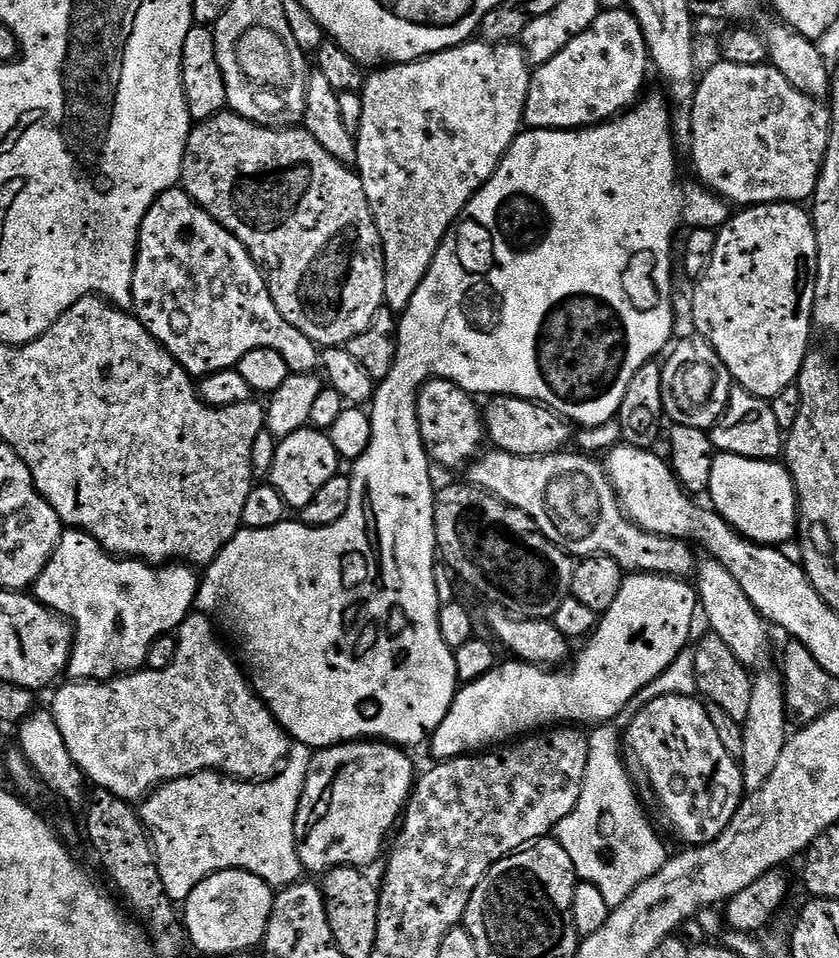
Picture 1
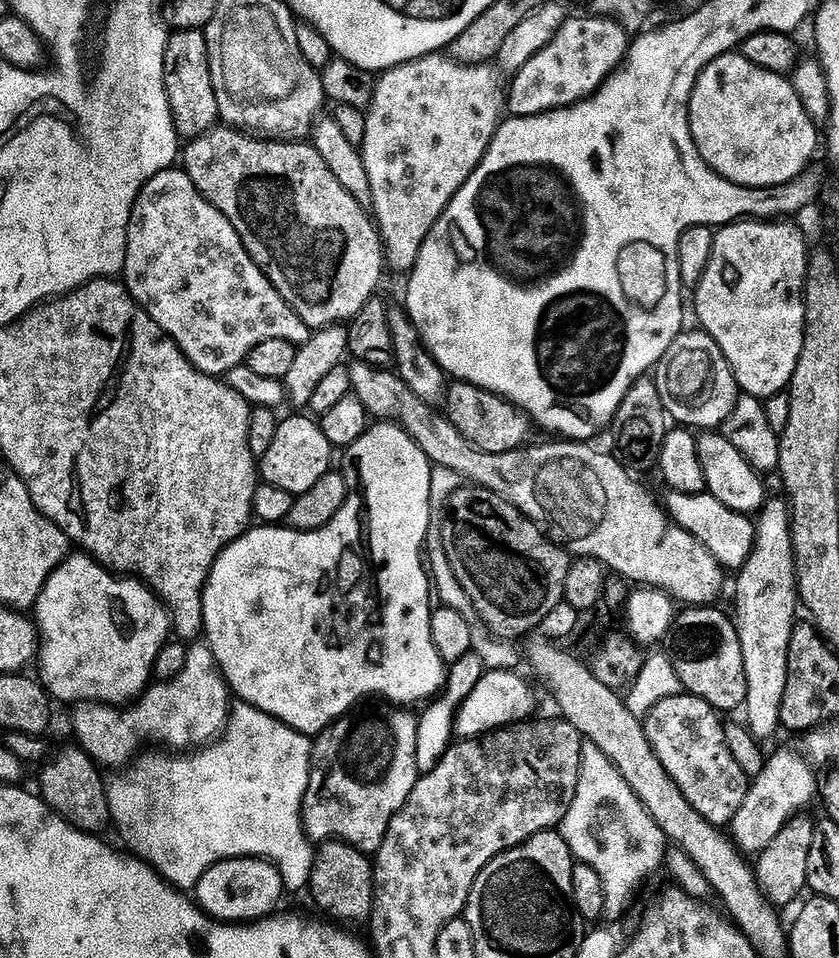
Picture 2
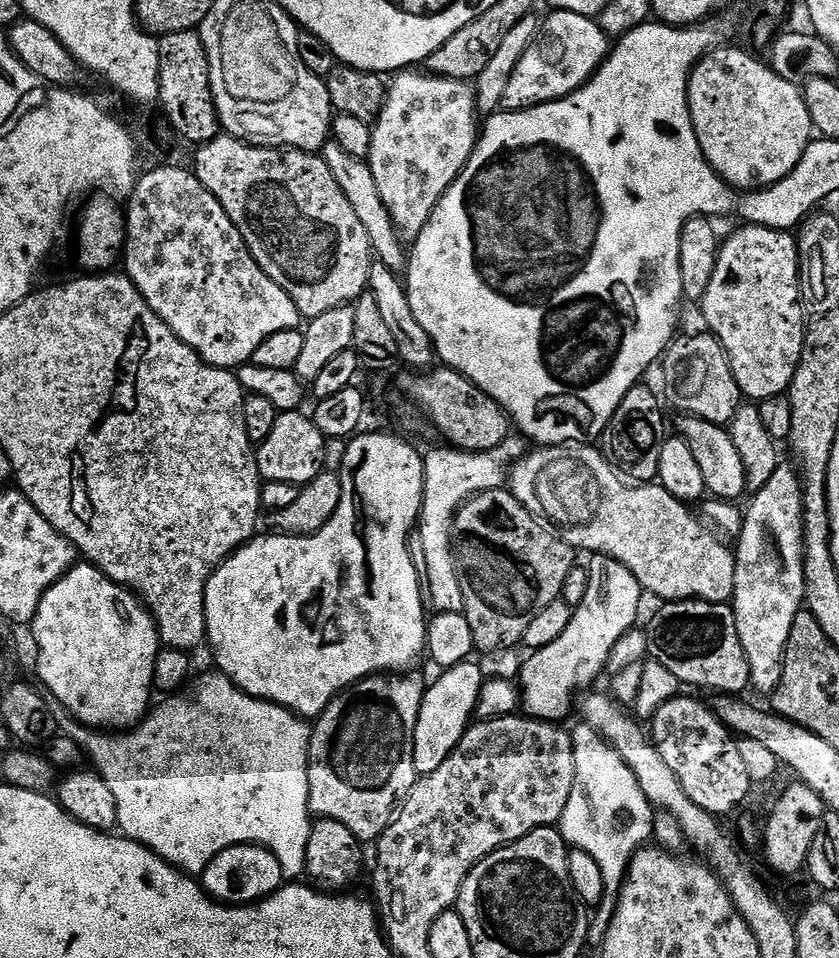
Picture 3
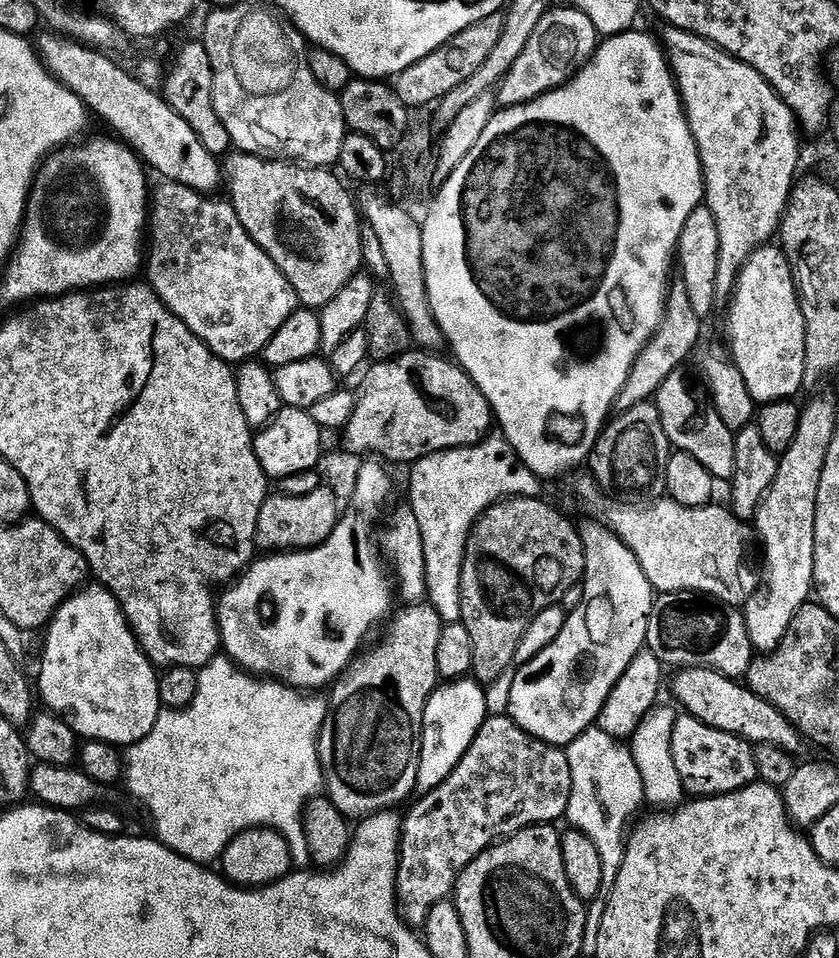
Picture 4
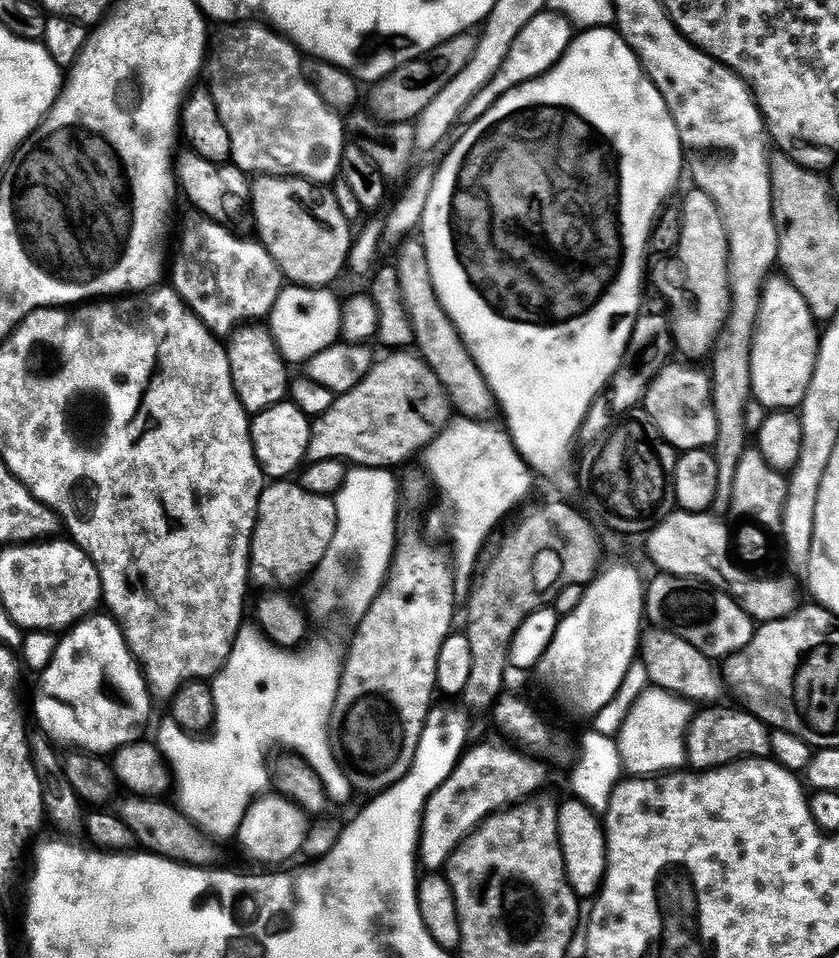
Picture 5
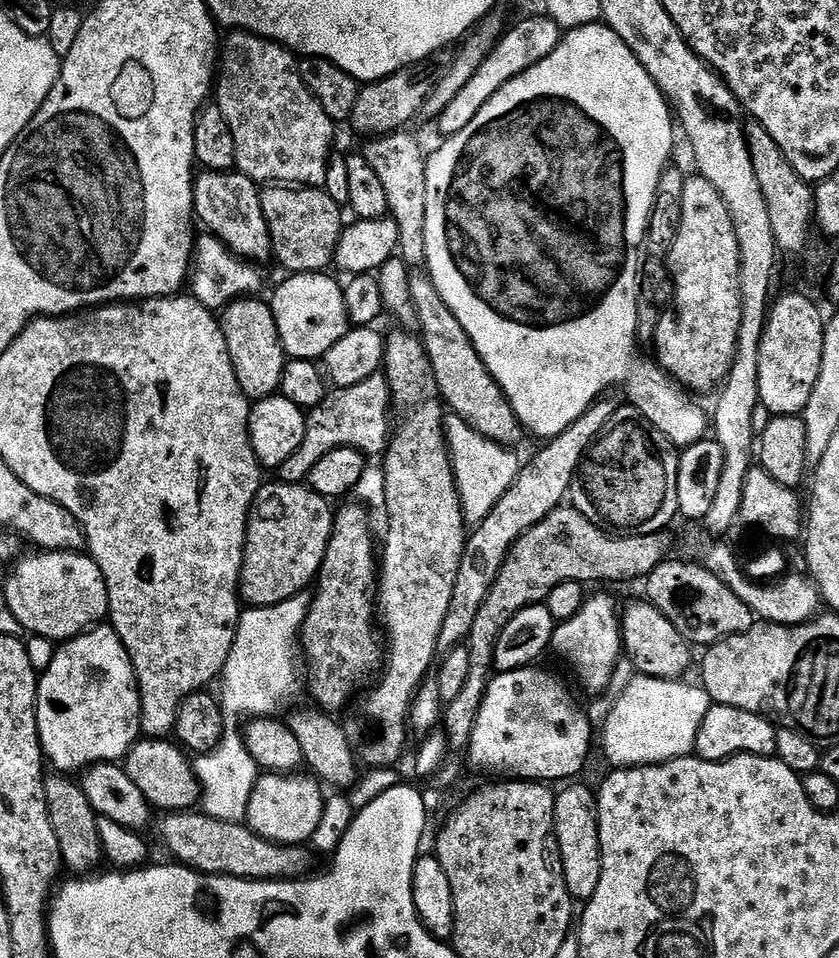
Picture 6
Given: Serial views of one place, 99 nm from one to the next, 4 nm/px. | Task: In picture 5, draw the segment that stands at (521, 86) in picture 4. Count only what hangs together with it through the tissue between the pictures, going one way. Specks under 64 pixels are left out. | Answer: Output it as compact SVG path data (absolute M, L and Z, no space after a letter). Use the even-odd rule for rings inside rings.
M545 10L539 12L534 18L530 18L526 30L518 34L518 39L510 48L510 54L506 56L506 62L502 64L498 74L494 74L494 78L490 78L490 82L482 86L482 90L478 90L478 95L470 102L470 106L466 106L462 117L463 123L473 124L475 120L482 118L482 114L486 114L486 110L490 110L490 106L494 106L494 102L498 102L498 98L502 98L502 94L510 94L510 90L531 80L537 80L539 76L544 76L549 70L555 68L556 63L562 59L566 50L571 46L573 39L572 21L561 16L559 12Z

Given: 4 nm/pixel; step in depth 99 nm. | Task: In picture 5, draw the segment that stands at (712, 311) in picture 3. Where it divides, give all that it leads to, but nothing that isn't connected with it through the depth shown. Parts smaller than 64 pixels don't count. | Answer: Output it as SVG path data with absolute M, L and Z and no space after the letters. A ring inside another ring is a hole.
M783 274L769 275L760 295L760 309L752 338L750 378L754 400L767 410L796 410L804 403L810 378L820 353L818 322L806 306L806 298L794 290Z

